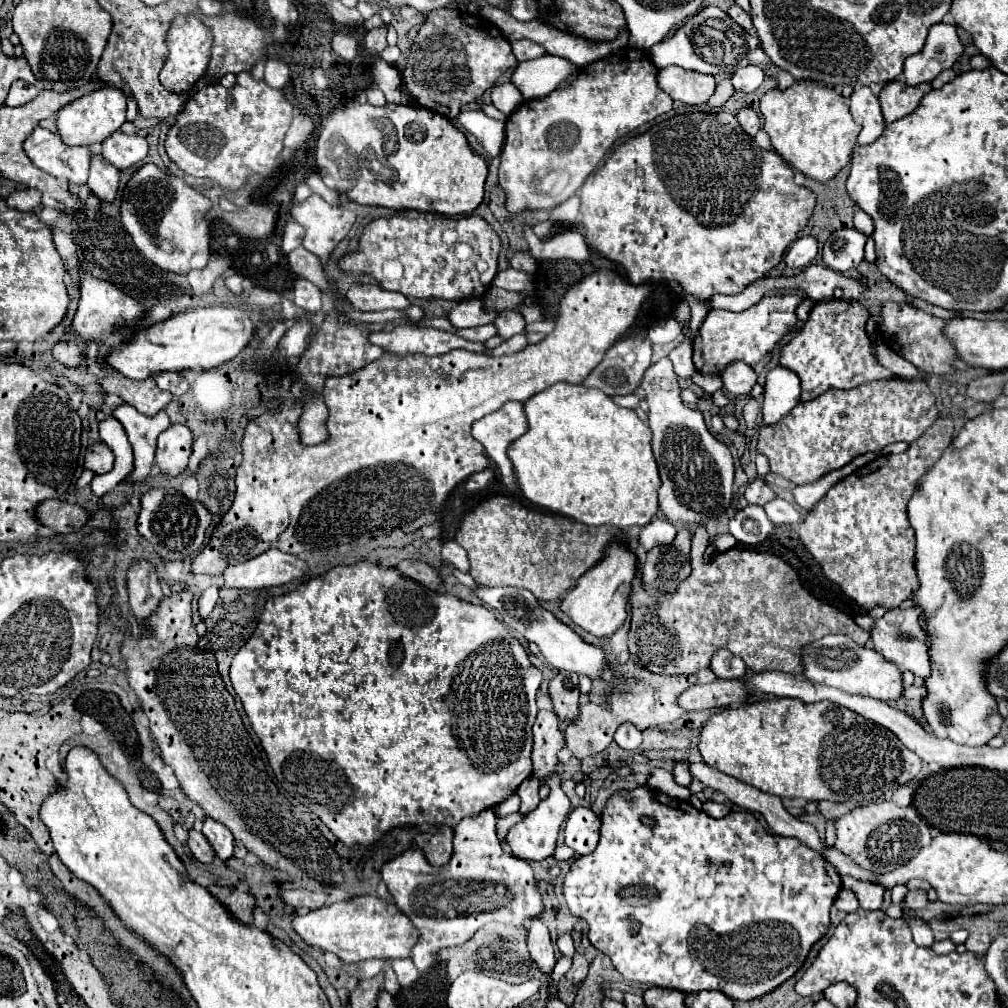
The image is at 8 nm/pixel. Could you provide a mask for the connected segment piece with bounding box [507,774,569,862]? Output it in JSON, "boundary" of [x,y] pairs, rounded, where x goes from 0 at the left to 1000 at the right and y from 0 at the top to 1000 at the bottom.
{"boundary":[[[549,768],[543,772],[543,778],[547,782],[547,788],[545,788],[545,794],[537,794],[535,800],[525,806],[523,810],[519,810],[517,815],[513,815],[505,827],[503,827],[503,837],[507,841],[507,845],[513,849],[513,851],[519,851],[523,855],[527,853],[541,853],[545,849],[551,847],[551,835],[553,835],[553,827],[555,827],[555,821],[564,806],[564,794],[563,790],[559,788],[557,784],[557,774],[555,774],[555,768]]]}

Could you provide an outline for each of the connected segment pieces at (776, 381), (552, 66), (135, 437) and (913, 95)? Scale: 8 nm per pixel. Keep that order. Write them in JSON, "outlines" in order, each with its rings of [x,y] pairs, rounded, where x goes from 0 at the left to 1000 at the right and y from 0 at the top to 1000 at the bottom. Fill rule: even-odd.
{"outlines":[[[[777,363],[763,367],[757,389],[757,417],[761,421],[773,419],[777,411],[781,411],[789,401],[793,401],[793,393],[793,375],[785,367]]],[[[541,54],[533,60],[517,62],[511,67],[507,81],[511,81],[521,99],[529,99],[549,91],[566,71],[568,63],[564,63],[559,58]]],[[[120,401],[112,407],[112,413],[124,423],[126,427],[126,435],[132,442],[134,448],[134,470],[128,470],[128,476],[142,476],[146,474],[152,454],[154,454],[154,444],[156,444],[156,433],[166,427],[170,423],[168,413],[164,411],[164,407],[160,407],[156,413],[148,415],[140,409],[136,409],[132,403],[128,401]],[[140,464],[140,472],[136,472]]],[[[894,79],[882,81],[876,85],[872,99],[874,99],[874,109],[878,115],[878,123],[884,123],[900,113],[904,113],[914,97],[924,89],[924,83],[912,83],[912,85],[902,85]]]]}

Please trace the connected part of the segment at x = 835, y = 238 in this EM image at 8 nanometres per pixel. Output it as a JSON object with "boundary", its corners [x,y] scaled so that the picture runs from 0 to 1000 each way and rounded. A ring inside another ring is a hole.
{"boundary":[[[834,226],[816,244],[816,262],[828,270],[850,266],[856,260],[860,234],[848,226]]]}

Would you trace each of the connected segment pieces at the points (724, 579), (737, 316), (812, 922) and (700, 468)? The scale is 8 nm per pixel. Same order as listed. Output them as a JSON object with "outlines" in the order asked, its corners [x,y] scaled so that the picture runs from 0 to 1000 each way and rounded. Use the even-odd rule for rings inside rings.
{"outlines":[[[[699,521],[690,522],[688,528],[688,562],[686,562],[686,569],[682,575],[676,577],[676,581],[672,581],[668,587],[660,587],[660,589],[652,589],[652,591],[646,591],[640,581],[638,581],[638,575],[636,575],[636,569],[634,569],[634,563],[632,563],[632,569],[630,569],[630,575],[628,575],[628,581],[626,581],[626,587],[624,587],[624,597],[626,597],[626,623],[624,623],[624,633],[622,633],[622,643],[624,643],[624,649],[628,653],[628,659],[632,663],[638,663],[638,665],[644,665],[648,669],[691,669],[693,665],[697,663],[703,663],[705,659],[705,651],[709,649],[709,645],[713,643],[719,643],[723,647],[727,647],[729,651],[737,653],[741,663],[745,667],[755,667],[755,665],[773,665],[773,667],[791,667],[795,669],[797,667],[797,657],[795,657],[795,649],[797,649],[797,643],[803,641],[805,637],[820,631],[820,629],[838,629],[842,631],[846,637],[850,637],[852,641],[862,641],[864,639],[864,631],[860,633],[862,627],[858,627],[856,623],[852,623],[848,619],[848,615],[844,611],[840,611],[839,608],[824,601],[813,593],[809,593],[807,589],[803,589],[795,577],[793,577],[793,571],[791,567],[779,558],[775,556],[773,552],[769,550],[763,550],[763,548],[749,548],[749,546],[741,546],[741,544],[725,544],[717,550],[711,550],[705,558],[699,558],[697,553],[699,544],[702,542],[702,529]]],[[[759,294],[749,304],[737,310],[723,308],[705,308],[688,339],[688,359],[689,365],[697,371],[713,371],[721,361],[737,357],[747,363],[763,351],[763,347],[773,341],[773,337],[787,327],[791,321],[789,306],[795,300],[795,294]]],[[[642,780],[632,784],[616,784],[604,792],[596,808],[596,833],[592,837],[592,843],[572,851],[566,857],[564,867],[561,869],[561,893],[566,907],[584,917],[584,935],[606,950],[608,958],[616,964],[620,972],[656,978],[656,980],[668,980],[680,986],[695,984],[695,982],[713,982],[725,992],[755,990],[757,986],[763,986],[765,982],[775,978],[781,970],[785,970],[797,958],[805,938],[822,925],[822,919],[824,919],[822,903],[826,893],[832,887],[832,881],[834,881],[834,869],[813,845],[805,843],[803,839],[797,839],[797,835],[793,835],[791,831],[761,827],[759,821],[743,806],[723,806],[719,812],[709,813],[697,804],[688,802],[682,794],[664,792]],[[638,810],[646,812],[648,817],[646,819],[638,817],[636,815]]],[[[656,355],[644,363],[634,385],[644,401],[646,442],[658,476],[654,484],[654,504],[670,522],[701,520],[725,500],[727,452],[723,444],[701,427],[697,411],[678,401],[674,375],[664,355]]]]}

